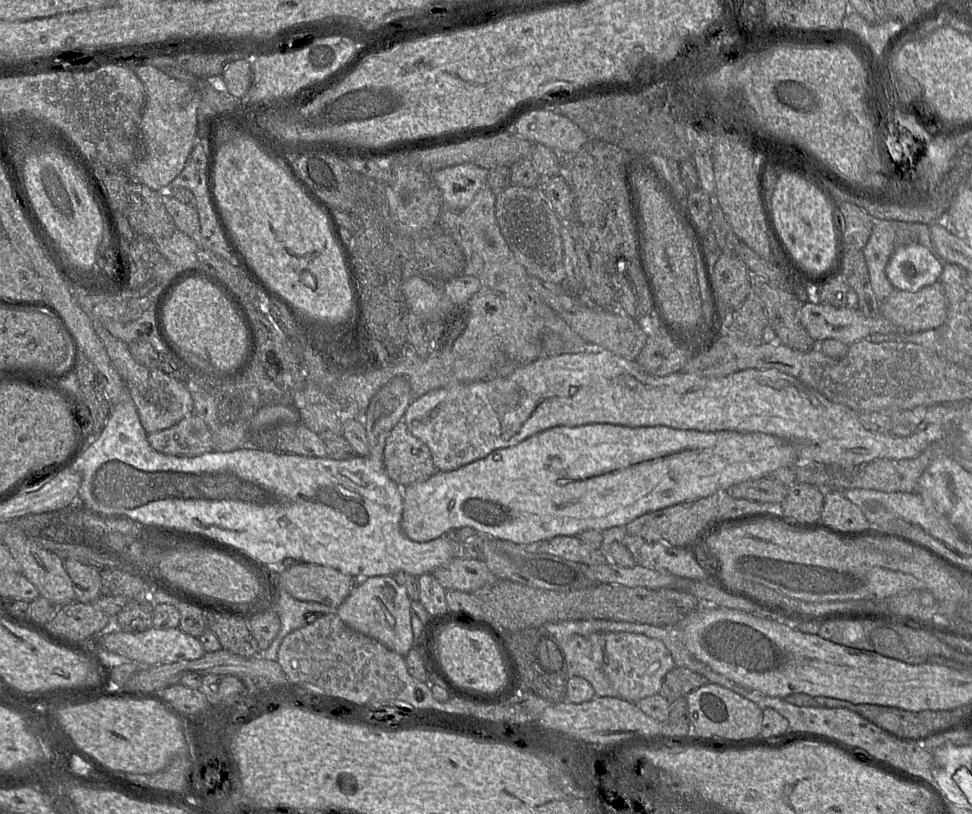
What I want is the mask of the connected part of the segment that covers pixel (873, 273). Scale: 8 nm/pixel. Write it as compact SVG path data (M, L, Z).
M874 219L872 233L862 251L865 257L872 290L879 301L885 300L895 290L887 278L886 266L898 247L903 247L909 243L919 243L920 245L923 245L929 249L933 255L940 260L944 267L946 262L940 257L932 242L929 226L930 225L925 225L922 223Z

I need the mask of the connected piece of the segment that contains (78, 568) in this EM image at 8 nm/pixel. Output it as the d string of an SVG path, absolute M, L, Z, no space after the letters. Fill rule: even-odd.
M65 559L64 567L72 581L76 601L92 603L101 594L102 569L76 559Z

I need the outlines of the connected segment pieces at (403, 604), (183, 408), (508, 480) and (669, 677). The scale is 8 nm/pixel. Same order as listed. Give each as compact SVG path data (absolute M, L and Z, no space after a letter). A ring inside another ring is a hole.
M374 576L356 580L348 597L335 611L348 627L382 643L401 656L406 656L414 647L411 600L406 589L392 576Z
M93 320L93 328L133 399L140 422L148 434L168 429L192 414L194 403L185 384L173 379L161 369L151 369L139 364L130 353L128 344L114 337L100 321Z
M609 423L586 424L580 426L557 426L539 432L519 444L493 451L485 458L470 462L456 469L436 471L424 481L402 487L403 510L401 529L412 541L428 542L444 536L452 529L471 527L480 534L491 538L511 541L519 545L528 545L556 536L577 536L585 530L603 531L610 527L625 527L629 522L646 513L661 510L682 502L707 497L718 490L727 490L730 486L770 476L774 471L797 464L797 452L788 441L761 432L737 432L731 430L699 431L678 429L670 426L631 427Z
M676 666L664 677L659 694L671 703L707 683L709 682L705 676L688 668Z

